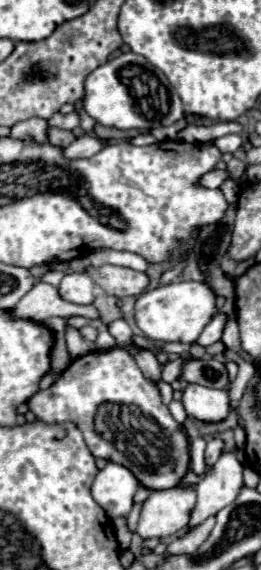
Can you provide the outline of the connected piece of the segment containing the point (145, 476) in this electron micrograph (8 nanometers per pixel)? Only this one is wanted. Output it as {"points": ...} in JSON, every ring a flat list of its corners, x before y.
{"points":[[110,349,102,353,88,353,70,363,70,367,48,389,38,391,28,401,30,411,44,423,72,421,80,427,84,441,94,457,102,457,112,463,128,467,136,479,150,489,170,489,180,485,180,479,188,467,188,439,180,433,180,425,170,415,168,407,160,399,156,383,148,381,134,363,132,355,122,349]]}

